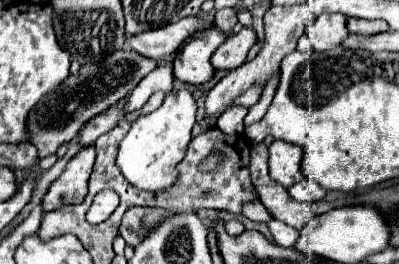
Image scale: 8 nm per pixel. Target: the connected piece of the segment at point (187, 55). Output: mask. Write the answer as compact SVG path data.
M218 28L196 32L178 50L174 60L174 76L186 84L204 84L214 76L210 56L226 40Z

